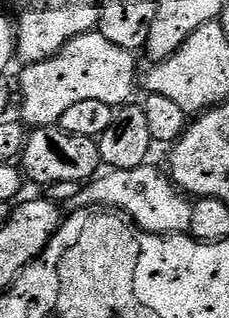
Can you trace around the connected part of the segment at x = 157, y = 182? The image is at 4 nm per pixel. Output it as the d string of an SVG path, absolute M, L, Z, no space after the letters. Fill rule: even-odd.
M152 165L110 170L109 175L102 174L92 181L86 182L73 199L72 206L104 207L116 209L132 219L142 231L153 237L177 237L188 232L191 225L191 209L193 203L164 170ZM162 171L162 172L161 172ZM105 175L105 176L104 176ZM102 178L102 179L101 179Z

